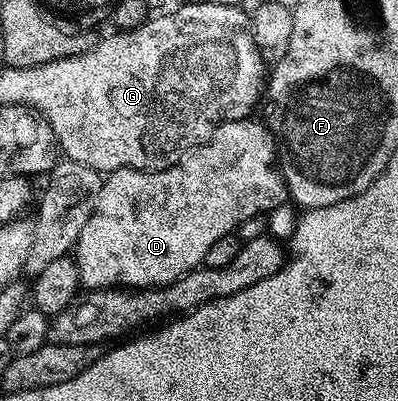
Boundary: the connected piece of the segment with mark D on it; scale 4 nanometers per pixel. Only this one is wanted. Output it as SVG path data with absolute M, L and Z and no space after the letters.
M254 119L224 122L210 140L170 168L159 172L121 168L109 173L103 179L94 212L80 231L76 245L82 284L90 290L161 288L203 267L208 249L220 238L237 233L241 224L256 219L261 212L287 203L286 179L282 177L274 134L263 121L261 124Z

